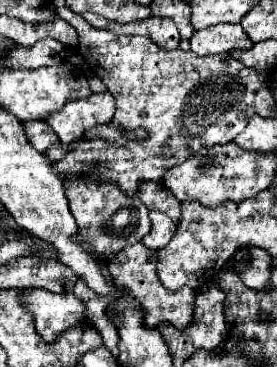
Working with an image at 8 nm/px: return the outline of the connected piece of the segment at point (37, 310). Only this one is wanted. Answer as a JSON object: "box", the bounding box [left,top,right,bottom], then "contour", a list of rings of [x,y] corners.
{"box":[18,288,86,342],"contour":[[[44,288],[20,290],[18,298],[22,306],[34,316],[34,326],[42,340],[54,342],[62,332],[76,326],[76,322],[86,322],[86,310],[82,302],[70,292],[66,296],[46,292]]]}

